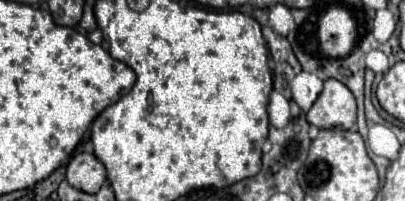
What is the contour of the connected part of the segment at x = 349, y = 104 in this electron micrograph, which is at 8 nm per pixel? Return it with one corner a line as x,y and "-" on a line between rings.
325,80
325,88
307,112
307,122
331,130
331,128
351,128
357,120
357,106
351,90
339,80

